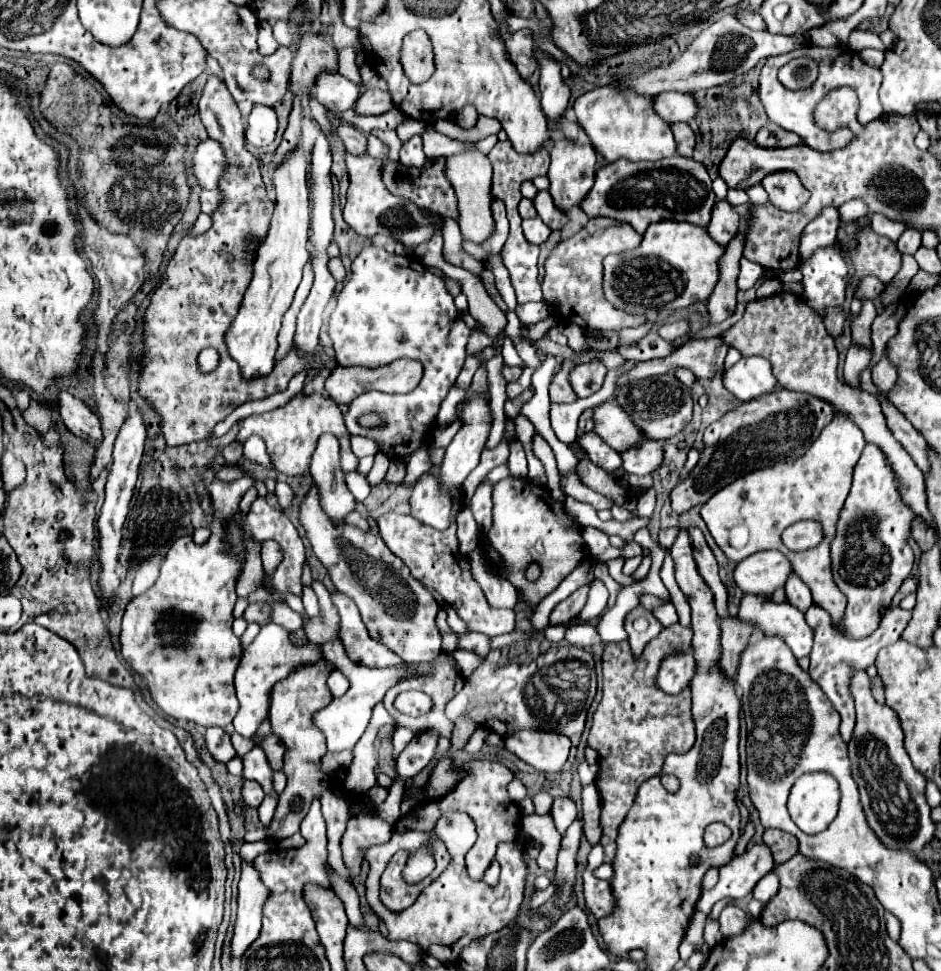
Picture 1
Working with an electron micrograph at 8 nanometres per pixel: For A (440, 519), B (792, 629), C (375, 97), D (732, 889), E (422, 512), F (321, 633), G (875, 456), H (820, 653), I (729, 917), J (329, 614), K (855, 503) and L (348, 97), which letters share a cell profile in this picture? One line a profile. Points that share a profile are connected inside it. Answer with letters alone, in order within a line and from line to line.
A E
B
C
D
F J
G K
H
I
L

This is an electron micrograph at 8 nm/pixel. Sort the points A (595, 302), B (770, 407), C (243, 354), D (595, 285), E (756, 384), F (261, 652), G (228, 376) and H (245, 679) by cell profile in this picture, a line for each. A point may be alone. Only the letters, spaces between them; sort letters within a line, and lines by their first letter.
A D
B
C
E
F H
G

